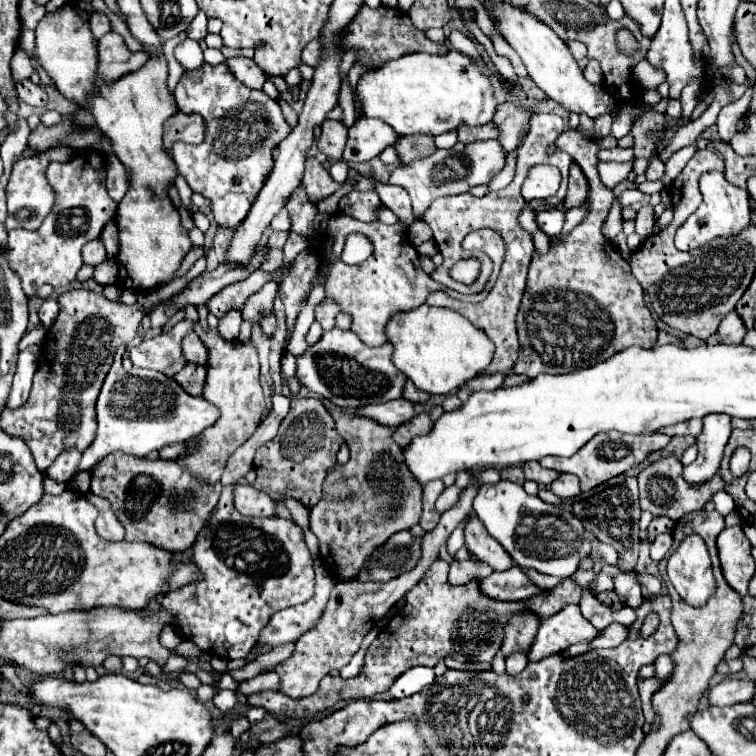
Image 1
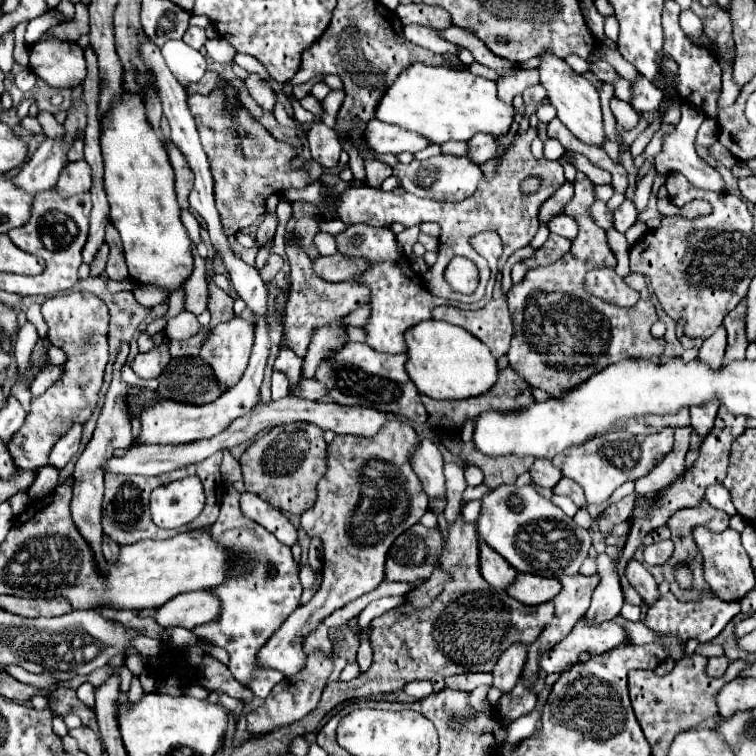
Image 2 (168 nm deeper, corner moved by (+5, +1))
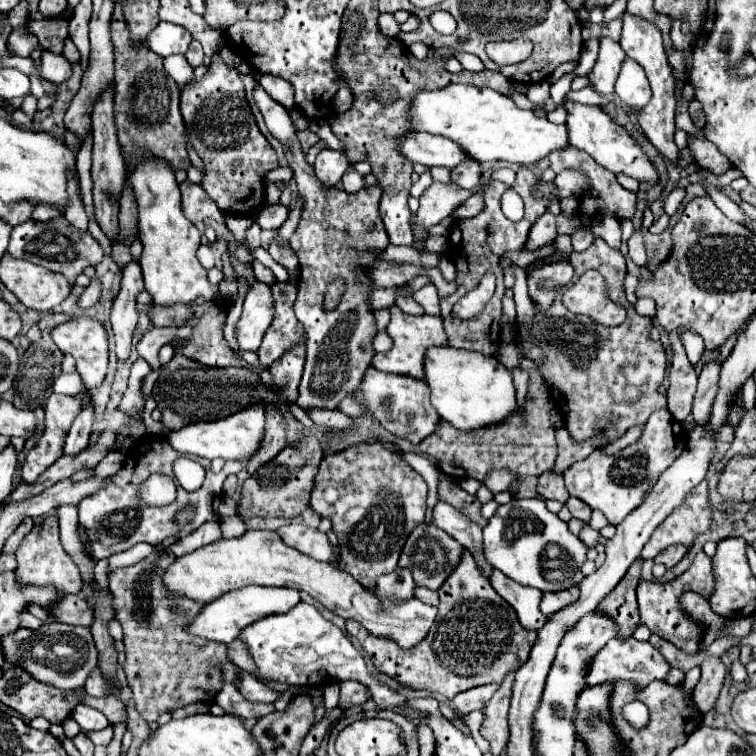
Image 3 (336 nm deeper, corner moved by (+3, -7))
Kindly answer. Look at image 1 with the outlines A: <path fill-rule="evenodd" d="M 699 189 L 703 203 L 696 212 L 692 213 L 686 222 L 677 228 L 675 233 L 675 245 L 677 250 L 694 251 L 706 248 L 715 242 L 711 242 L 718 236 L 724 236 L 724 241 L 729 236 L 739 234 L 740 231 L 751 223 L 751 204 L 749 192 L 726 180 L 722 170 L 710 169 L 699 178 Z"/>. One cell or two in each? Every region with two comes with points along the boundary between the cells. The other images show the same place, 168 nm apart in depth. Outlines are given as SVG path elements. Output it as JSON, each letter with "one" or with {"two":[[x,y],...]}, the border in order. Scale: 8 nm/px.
{"A":"one"}

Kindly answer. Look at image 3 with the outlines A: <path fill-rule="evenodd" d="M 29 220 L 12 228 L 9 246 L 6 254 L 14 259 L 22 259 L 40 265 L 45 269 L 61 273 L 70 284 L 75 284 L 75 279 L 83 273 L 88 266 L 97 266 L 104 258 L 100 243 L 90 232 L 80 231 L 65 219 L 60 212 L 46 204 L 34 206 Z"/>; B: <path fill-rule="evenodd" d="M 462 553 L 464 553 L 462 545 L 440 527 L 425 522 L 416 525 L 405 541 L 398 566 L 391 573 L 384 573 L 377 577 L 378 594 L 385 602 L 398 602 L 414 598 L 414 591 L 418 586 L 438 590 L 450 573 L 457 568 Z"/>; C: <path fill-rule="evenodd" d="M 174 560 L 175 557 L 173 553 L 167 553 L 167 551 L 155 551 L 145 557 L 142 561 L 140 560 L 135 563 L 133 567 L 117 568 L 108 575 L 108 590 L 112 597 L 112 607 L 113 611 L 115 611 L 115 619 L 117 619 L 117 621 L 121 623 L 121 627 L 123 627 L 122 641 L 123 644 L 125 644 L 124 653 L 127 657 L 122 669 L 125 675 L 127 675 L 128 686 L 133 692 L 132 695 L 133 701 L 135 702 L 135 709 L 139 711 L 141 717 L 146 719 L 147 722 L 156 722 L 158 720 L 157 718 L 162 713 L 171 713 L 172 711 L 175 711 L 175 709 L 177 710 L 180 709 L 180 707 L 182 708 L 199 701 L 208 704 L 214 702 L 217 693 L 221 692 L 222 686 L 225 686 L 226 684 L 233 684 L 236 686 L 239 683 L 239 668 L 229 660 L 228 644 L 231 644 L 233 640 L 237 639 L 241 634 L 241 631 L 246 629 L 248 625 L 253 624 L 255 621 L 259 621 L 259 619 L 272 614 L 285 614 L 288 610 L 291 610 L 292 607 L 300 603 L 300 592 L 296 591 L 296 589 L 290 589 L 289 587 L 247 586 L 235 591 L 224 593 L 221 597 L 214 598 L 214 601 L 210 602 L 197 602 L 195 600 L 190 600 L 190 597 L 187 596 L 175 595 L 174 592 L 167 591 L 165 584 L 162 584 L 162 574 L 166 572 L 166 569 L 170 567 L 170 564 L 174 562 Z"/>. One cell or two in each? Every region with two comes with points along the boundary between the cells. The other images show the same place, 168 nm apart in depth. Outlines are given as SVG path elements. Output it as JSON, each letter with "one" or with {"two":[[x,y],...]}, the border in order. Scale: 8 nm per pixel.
{"A":{"two":[[60,216],[54,216],[46,221],[30,219]]},"B":{"two":[[397,566],[407,568],[414,582],[418,585]]},"C":{"two":[[206,602],[185,629],[196,636],[204,636],[207,639],[227,644]]}}

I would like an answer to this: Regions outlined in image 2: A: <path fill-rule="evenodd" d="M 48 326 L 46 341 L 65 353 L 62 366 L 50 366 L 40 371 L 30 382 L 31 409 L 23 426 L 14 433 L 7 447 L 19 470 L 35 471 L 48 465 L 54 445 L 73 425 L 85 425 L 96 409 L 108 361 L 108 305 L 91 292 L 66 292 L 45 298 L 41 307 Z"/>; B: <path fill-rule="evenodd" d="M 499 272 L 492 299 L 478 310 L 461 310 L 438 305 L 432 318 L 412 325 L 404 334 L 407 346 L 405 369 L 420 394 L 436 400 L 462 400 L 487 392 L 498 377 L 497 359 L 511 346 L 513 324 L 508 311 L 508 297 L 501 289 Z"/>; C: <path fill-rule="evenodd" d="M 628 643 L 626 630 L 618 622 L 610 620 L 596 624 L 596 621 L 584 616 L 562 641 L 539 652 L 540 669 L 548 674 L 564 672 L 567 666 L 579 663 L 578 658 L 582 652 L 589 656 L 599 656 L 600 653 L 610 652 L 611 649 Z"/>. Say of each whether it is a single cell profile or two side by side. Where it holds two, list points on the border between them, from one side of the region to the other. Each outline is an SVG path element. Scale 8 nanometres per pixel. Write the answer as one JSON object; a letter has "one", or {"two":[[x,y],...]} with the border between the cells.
{"A":{"two":[[62,365],[60,376],[41,394],[32,398]]},"B":{"two":[[432,318],[439,318],[452,324],[463,326],[474,334],[497,358]]},"C":"one"}

